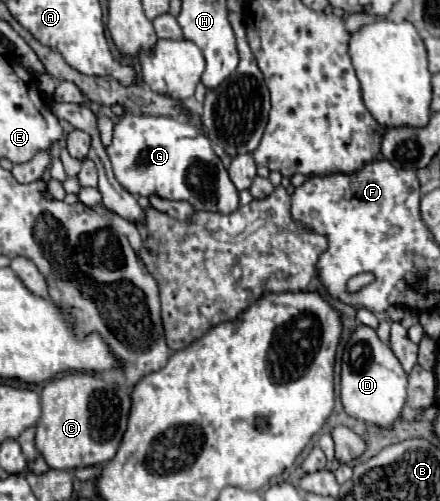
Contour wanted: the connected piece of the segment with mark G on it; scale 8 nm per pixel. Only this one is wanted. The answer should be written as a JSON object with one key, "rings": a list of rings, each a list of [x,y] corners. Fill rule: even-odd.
{"rings":[[[126,113],[114,125],[112,145],[106,149],[112,161],[116,179],[132,195],[164,195],[164,199],[188,201],[194,209],[208,207],[202,197],[202,189],[212,189],[214,207],[220,213],[232,213],[238,209],[238,189],[234,187],[228,171],[218,155],[212,151],[206,135],[190,129],[176,117],[144,117]]]}

